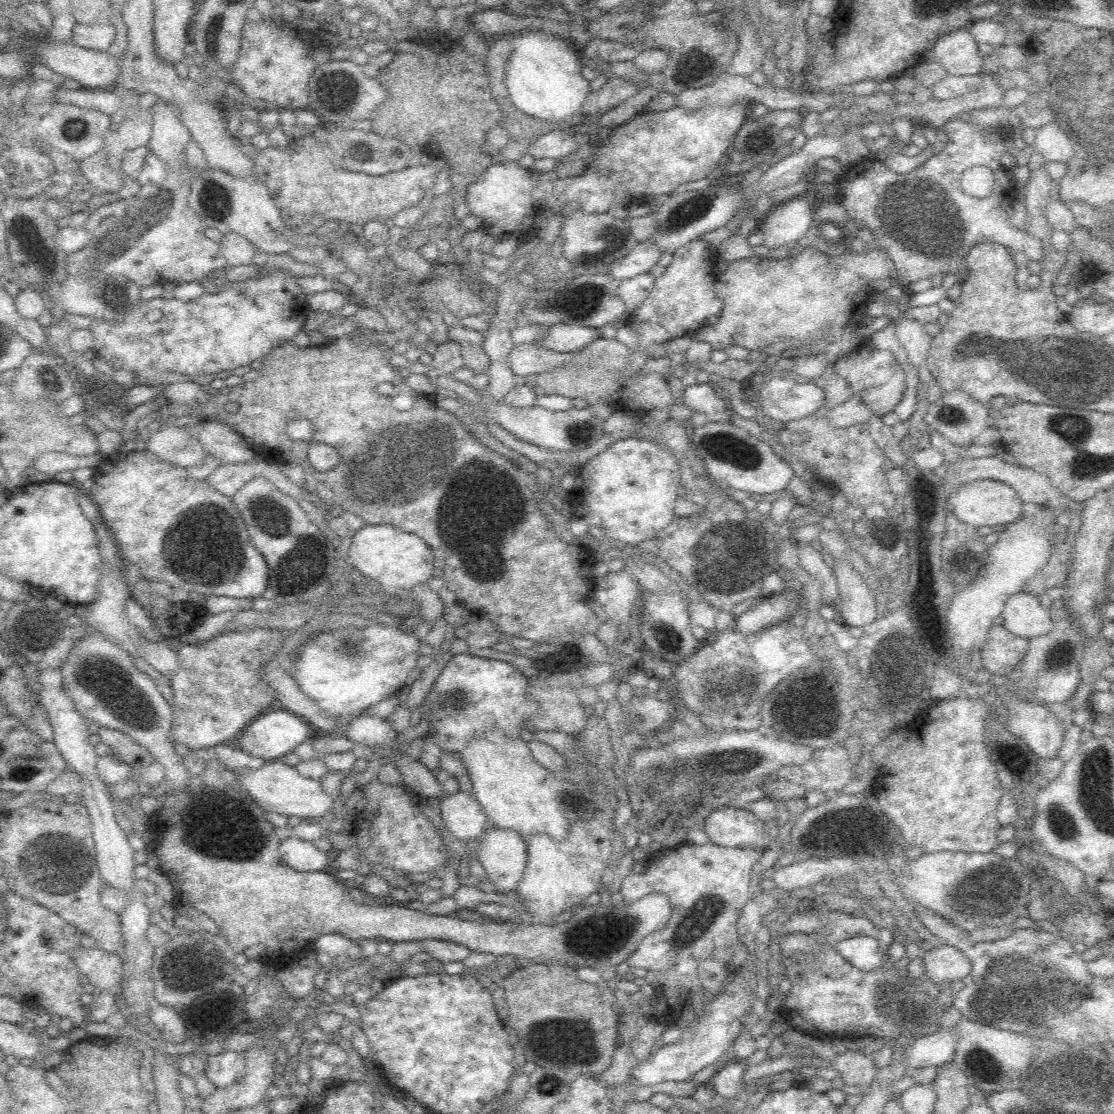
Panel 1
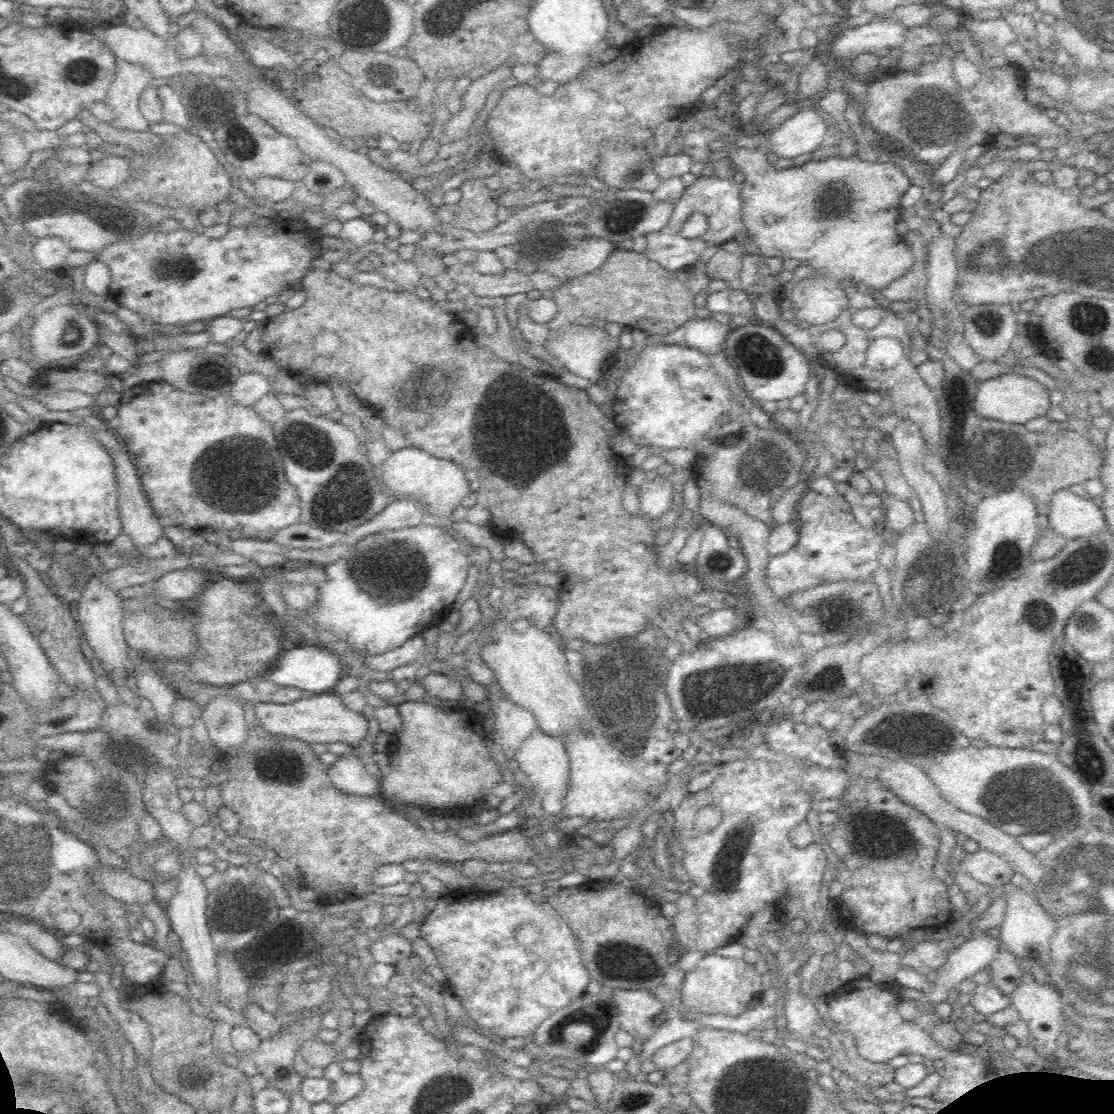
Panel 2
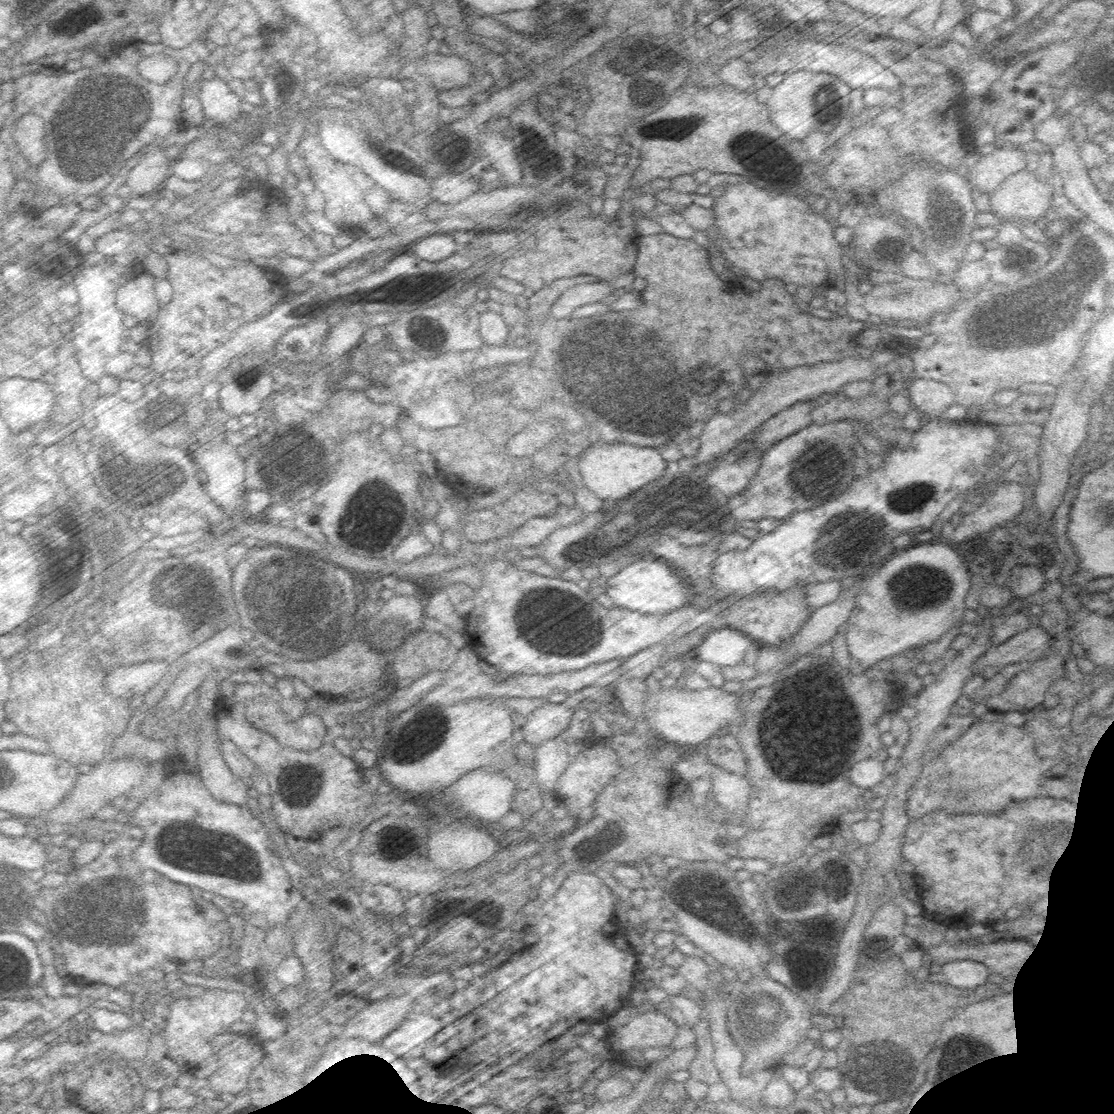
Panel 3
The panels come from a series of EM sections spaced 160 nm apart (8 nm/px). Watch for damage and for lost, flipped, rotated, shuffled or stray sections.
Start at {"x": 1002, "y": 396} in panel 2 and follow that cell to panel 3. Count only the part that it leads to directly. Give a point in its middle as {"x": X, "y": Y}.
{"x": 22, "y": 404}

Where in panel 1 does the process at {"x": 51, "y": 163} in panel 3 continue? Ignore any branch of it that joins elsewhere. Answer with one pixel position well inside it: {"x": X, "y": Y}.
{"x": 926, "y": 223}

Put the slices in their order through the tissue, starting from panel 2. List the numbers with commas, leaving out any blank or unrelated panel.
2, 1, 3

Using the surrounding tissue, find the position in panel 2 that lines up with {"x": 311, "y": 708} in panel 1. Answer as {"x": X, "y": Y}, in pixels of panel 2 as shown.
{"x": 358, "y": 633}

